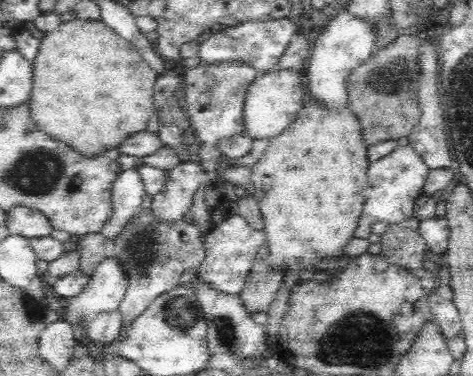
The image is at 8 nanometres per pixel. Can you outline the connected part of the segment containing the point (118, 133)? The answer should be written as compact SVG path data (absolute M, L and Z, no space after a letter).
M75 18L68 22L63 22L55 31L49 32L45 38L41 40L37 55L32 61L32 90L27 106L31 114L31 120L35 122L35 127L41 129L39 132L47 133L51 140L55 142L63 141L67 148L81 154L83 158L90 160L96 158L101 153L111 150L119 150L124 141L133 137L136 133L147 129L149 118L155 111L154 89L158 74L155 70L141 57L138 51L125 39L118 37L113 30L105 25L101 20L85 21L81 18Z

